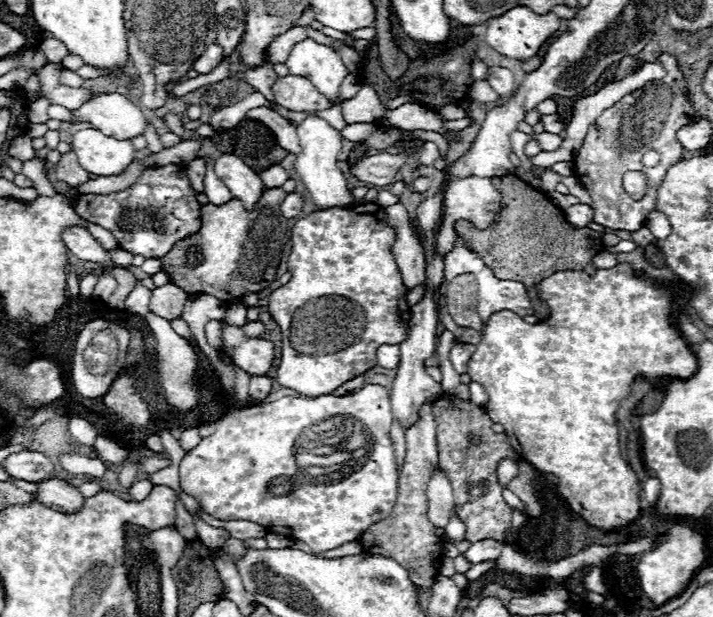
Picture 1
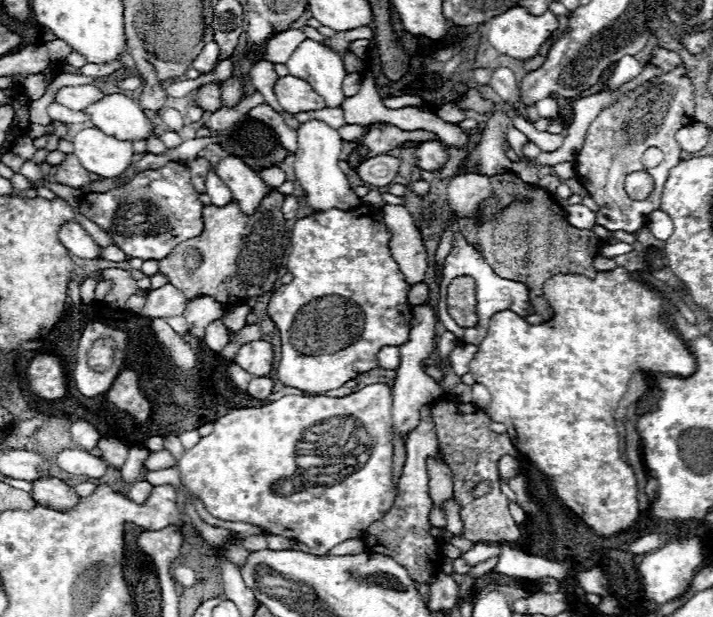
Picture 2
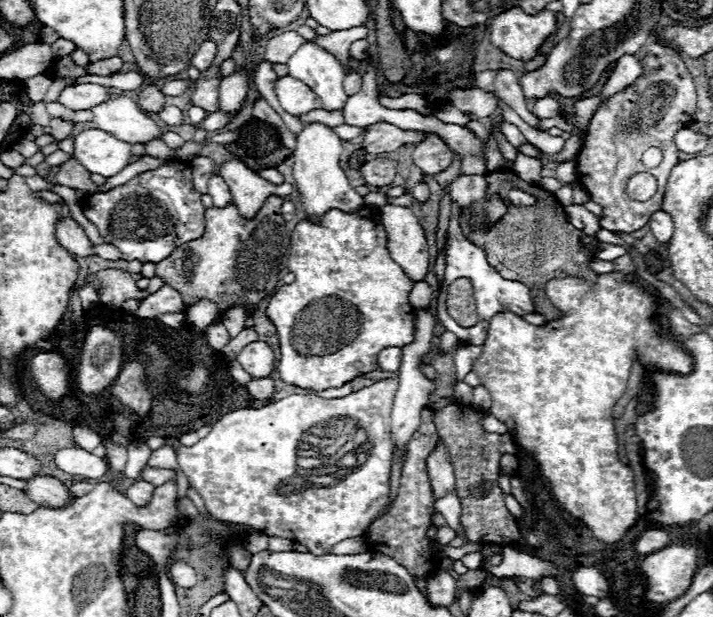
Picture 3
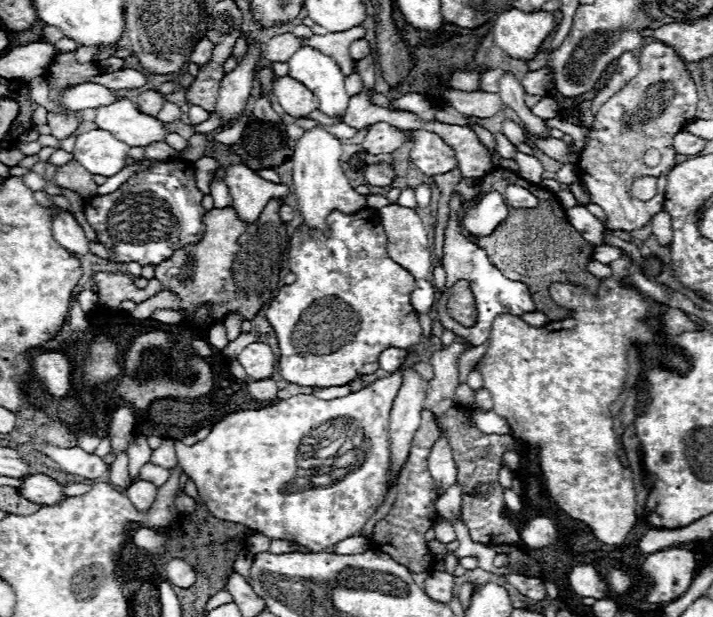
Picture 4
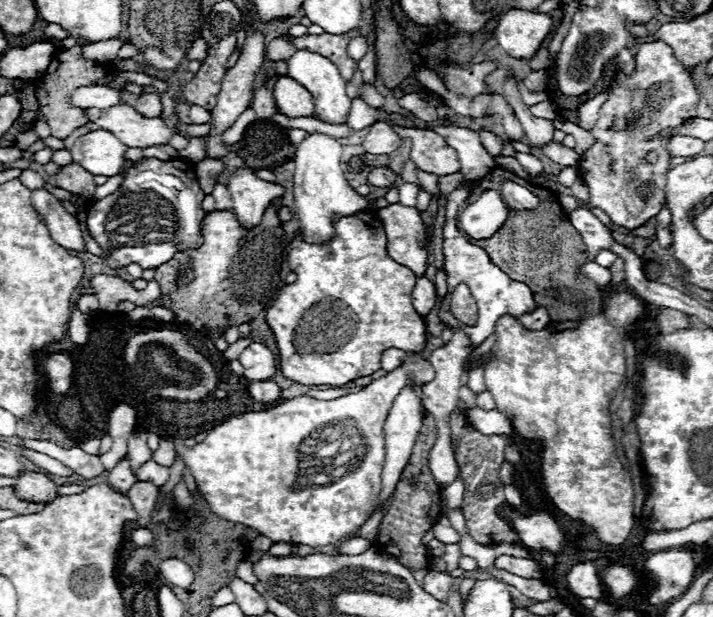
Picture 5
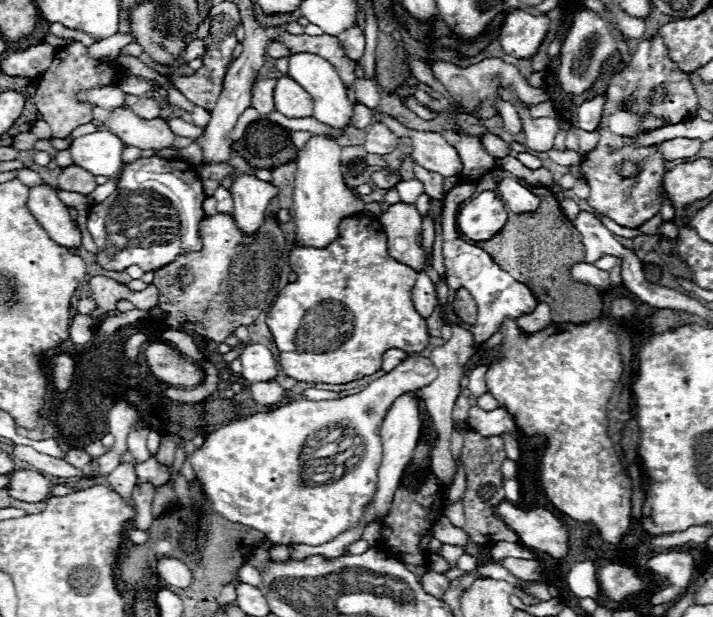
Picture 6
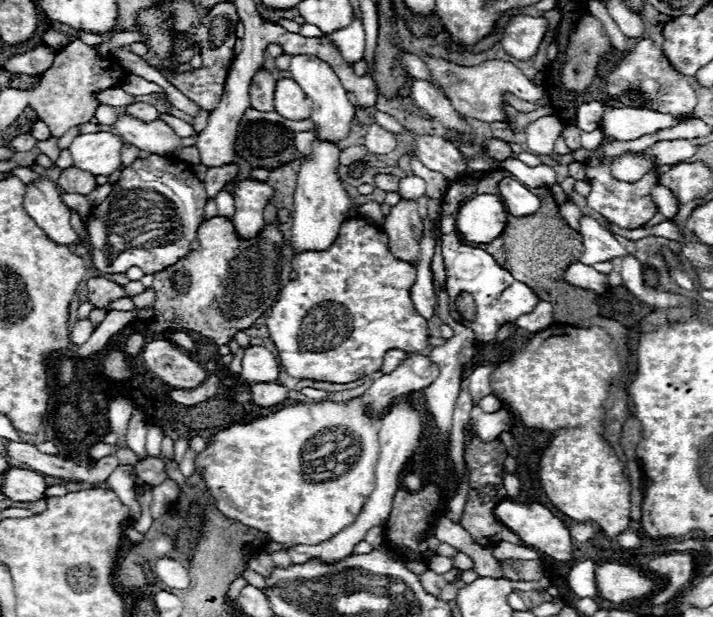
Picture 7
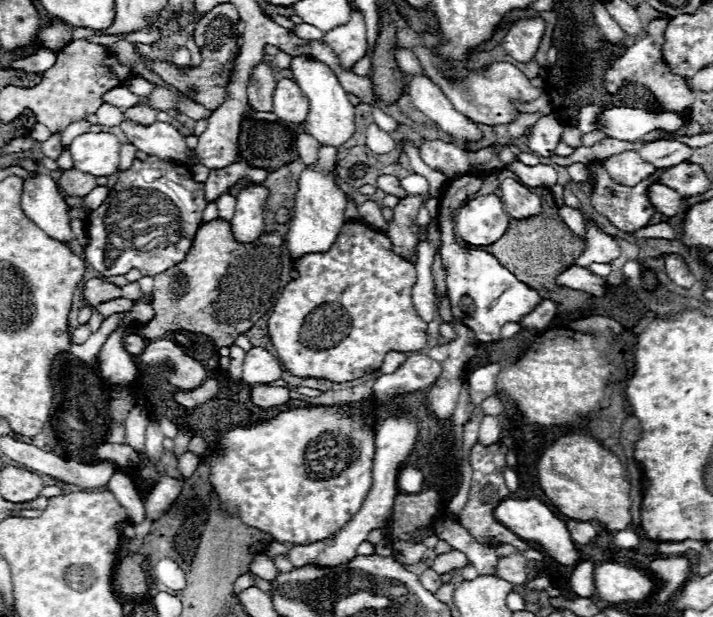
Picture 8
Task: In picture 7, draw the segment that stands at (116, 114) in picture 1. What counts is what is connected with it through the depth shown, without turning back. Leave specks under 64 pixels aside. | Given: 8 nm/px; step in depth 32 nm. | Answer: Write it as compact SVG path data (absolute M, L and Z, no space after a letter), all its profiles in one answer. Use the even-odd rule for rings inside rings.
M118 112L118 120L112 124L116 134L122 136L124 144L132 144L140 150L148 150L152 154L164 156L166 152L176 152L182 148L180 138L174 134L174 130L162 122L142 122L128 112Z

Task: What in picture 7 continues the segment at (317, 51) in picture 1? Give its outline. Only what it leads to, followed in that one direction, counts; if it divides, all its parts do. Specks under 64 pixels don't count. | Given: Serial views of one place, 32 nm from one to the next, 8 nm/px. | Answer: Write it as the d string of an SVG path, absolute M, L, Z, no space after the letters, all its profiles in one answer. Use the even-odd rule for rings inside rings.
M298 54L298 56L292 56L290 60L290 76L312 98L310 118L320 126L320 132L316 132L316 136L322 140L330 140L330 142L338 142L346 138L354 120L354 106L350 104L346 90L340 78L336 76L336 72L332 70L332 66L312 54Z

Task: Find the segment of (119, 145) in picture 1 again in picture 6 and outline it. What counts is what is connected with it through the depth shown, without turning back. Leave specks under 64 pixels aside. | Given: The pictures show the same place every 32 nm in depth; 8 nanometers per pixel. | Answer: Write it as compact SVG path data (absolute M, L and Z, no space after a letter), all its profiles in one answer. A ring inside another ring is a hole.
M98 130L76 138L70 146L70 154L74 164L88 170L90 174L114 176L124 168L124 160L122 160L124 148L126 146L116 134L108 130Z

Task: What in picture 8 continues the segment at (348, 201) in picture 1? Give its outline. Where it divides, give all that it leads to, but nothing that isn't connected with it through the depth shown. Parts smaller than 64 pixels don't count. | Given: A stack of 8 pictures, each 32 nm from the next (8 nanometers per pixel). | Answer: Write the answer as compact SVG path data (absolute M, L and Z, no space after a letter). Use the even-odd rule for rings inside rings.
M320 146L316 166L306 166L298 178L298 192L294 196L294 208L292 208L292 226L286 236L286 246L292 258L308 252L326 252L340 234L348 198L332 174L336 166L336 156L338 156L336 148Z

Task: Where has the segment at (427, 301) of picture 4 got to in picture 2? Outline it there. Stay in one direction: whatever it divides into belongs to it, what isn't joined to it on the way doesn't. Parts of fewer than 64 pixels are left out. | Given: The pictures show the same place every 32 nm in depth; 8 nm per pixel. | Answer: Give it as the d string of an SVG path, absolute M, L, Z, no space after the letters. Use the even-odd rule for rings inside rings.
M422 282L422 284L416 284L410 288L410 292L408 292L408 304L410 306L418 306L426 300L428 300L428 284Z

